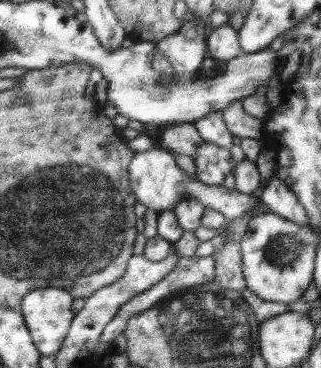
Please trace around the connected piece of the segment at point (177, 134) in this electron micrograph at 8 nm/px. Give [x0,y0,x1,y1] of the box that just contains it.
[161,122,201,158]

